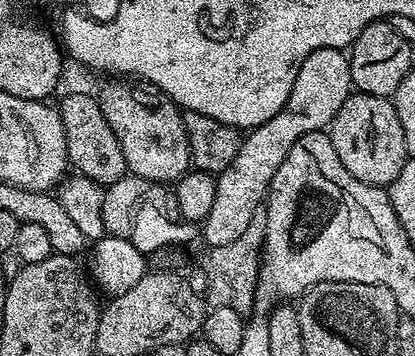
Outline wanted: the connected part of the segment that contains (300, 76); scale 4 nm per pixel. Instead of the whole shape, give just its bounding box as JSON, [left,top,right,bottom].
[200,48,352,247]

